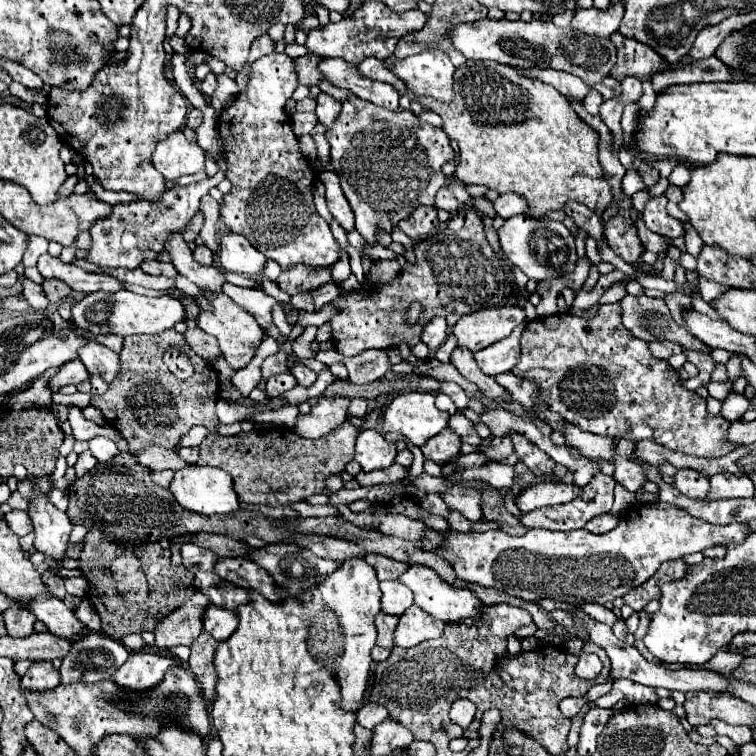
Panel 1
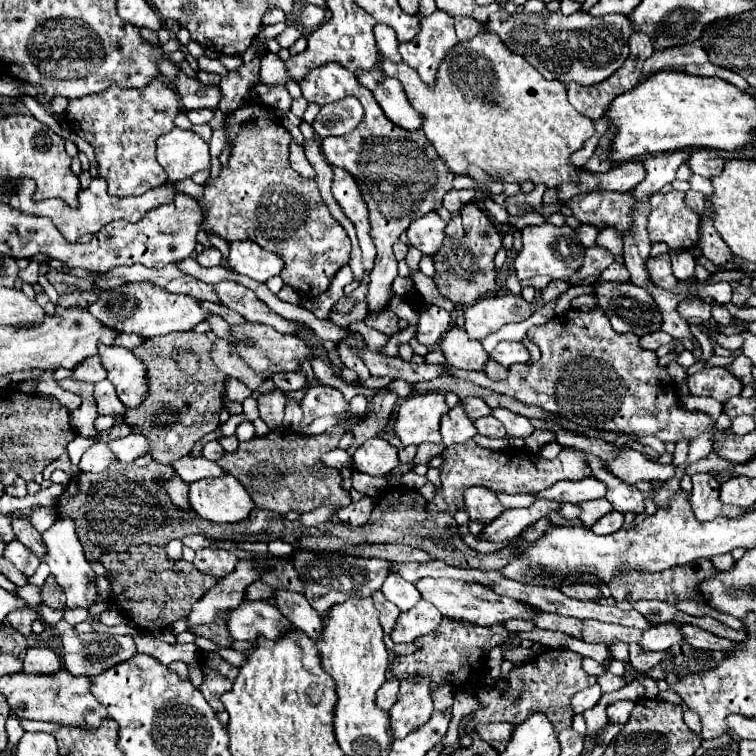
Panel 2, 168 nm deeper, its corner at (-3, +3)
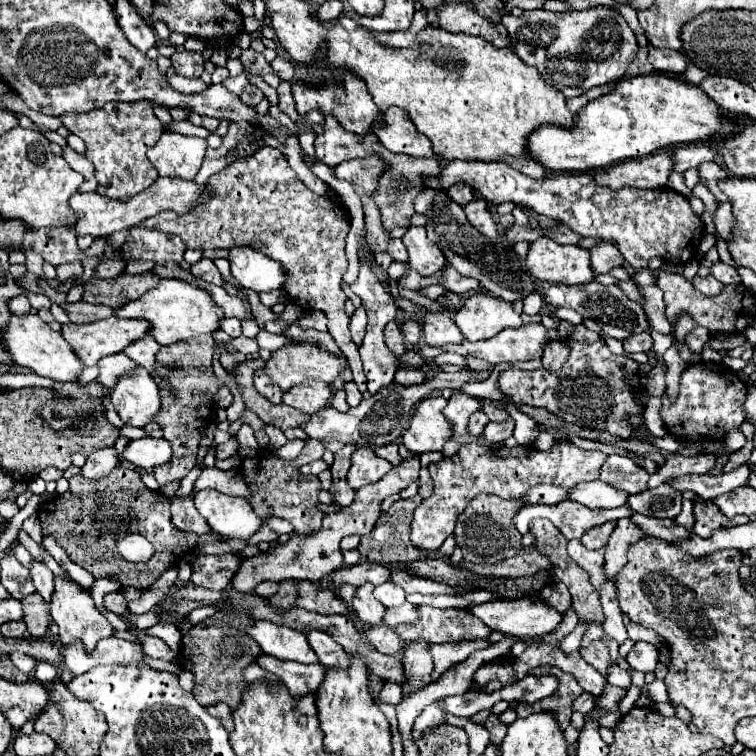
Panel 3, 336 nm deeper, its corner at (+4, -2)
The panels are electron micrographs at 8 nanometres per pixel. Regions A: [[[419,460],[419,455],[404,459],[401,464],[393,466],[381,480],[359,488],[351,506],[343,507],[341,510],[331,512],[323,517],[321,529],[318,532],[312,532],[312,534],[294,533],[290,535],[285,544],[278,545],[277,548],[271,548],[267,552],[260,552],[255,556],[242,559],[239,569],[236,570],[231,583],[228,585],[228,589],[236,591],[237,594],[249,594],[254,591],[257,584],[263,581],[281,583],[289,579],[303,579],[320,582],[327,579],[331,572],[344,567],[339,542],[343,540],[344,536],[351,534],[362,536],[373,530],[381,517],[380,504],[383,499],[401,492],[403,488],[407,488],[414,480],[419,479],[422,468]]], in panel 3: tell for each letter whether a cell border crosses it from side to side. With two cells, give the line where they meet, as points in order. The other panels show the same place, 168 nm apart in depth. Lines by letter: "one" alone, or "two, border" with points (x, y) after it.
A: one

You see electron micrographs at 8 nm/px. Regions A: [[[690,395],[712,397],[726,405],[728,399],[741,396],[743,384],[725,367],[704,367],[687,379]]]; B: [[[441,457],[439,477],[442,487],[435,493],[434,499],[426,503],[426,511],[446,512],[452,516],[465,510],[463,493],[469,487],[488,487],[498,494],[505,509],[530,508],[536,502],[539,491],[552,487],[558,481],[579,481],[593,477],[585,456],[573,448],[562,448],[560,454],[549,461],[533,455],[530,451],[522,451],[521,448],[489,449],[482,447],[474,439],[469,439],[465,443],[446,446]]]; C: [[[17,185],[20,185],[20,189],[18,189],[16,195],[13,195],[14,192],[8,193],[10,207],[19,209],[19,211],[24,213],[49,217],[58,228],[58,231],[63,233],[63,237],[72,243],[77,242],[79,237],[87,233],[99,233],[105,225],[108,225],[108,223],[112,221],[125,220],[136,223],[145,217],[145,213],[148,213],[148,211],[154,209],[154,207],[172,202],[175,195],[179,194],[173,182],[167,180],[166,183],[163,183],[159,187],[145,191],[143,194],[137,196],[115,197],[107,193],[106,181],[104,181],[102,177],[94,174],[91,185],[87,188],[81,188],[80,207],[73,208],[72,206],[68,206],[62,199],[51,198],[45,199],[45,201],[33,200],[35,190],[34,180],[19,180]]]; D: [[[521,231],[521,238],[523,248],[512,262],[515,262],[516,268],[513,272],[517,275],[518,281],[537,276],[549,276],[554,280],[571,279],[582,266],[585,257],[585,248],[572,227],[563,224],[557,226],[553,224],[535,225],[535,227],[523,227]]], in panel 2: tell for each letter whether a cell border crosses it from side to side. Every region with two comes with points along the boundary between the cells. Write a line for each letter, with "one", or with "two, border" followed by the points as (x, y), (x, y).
A: one
B: two, border (498, 494), (500, 492), (508, 494), (532, 492), (536, 494)
C: one
D: one

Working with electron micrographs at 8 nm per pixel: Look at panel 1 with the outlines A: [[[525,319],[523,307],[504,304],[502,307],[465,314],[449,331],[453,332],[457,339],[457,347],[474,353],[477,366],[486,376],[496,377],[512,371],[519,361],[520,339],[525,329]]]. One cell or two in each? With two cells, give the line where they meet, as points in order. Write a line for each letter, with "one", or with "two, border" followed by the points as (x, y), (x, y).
A: two, border (525, 323), (518, 324), (504, 338), (486, 347), (482, 347), (474, 353)

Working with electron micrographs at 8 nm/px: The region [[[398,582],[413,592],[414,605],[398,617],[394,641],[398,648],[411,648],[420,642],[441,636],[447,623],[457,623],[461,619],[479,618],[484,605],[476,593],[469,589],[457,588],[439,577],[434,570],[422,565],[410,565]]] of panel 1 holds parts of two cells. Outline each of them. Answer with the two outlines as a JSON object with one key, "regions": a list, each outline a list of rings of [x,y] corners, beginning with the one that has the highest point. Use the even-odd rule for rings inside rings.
{"regions":[[[[410,565],[398,578],[398,582],[401,582],[413,592],[414,605],[419,606],[434,618],[442,620],[442,623],[457,623],[461,619],[479,618],[482,614],[484,605],[476,593],[466,588],[453,586],[427,566]]],[[[411,607],[398,617],[397,629],[394,632],[394,641],[398,648],[411,648],[420,642],[441,636],[447,623],[434,618],[419,608]]]]}

